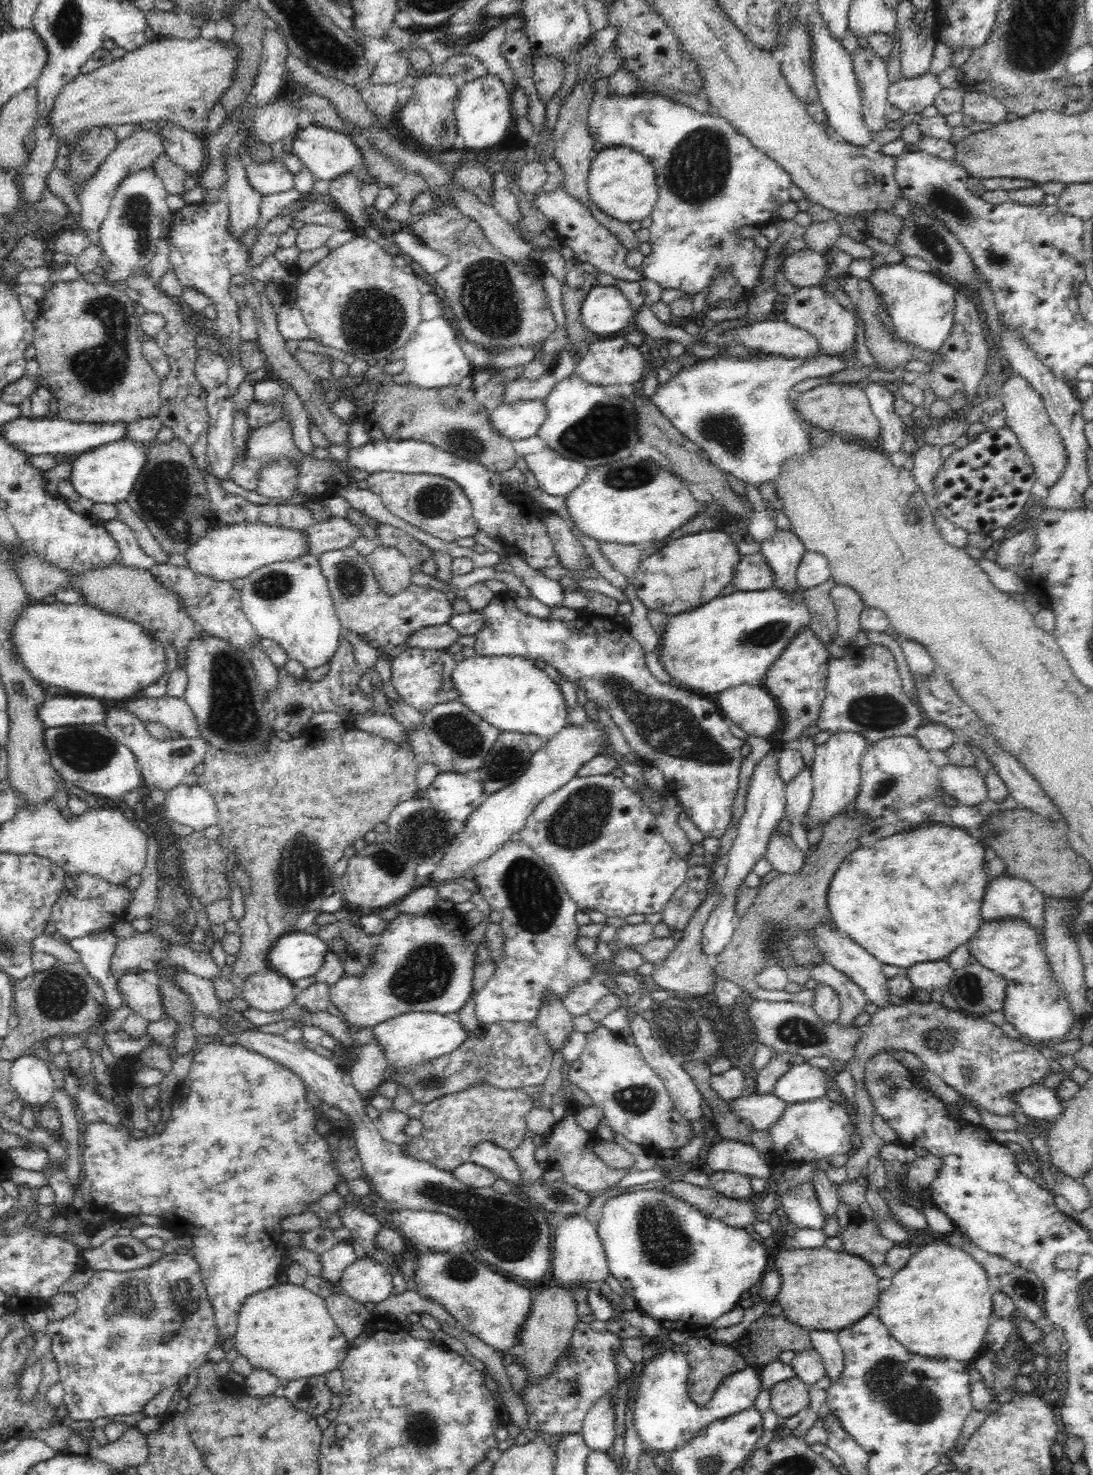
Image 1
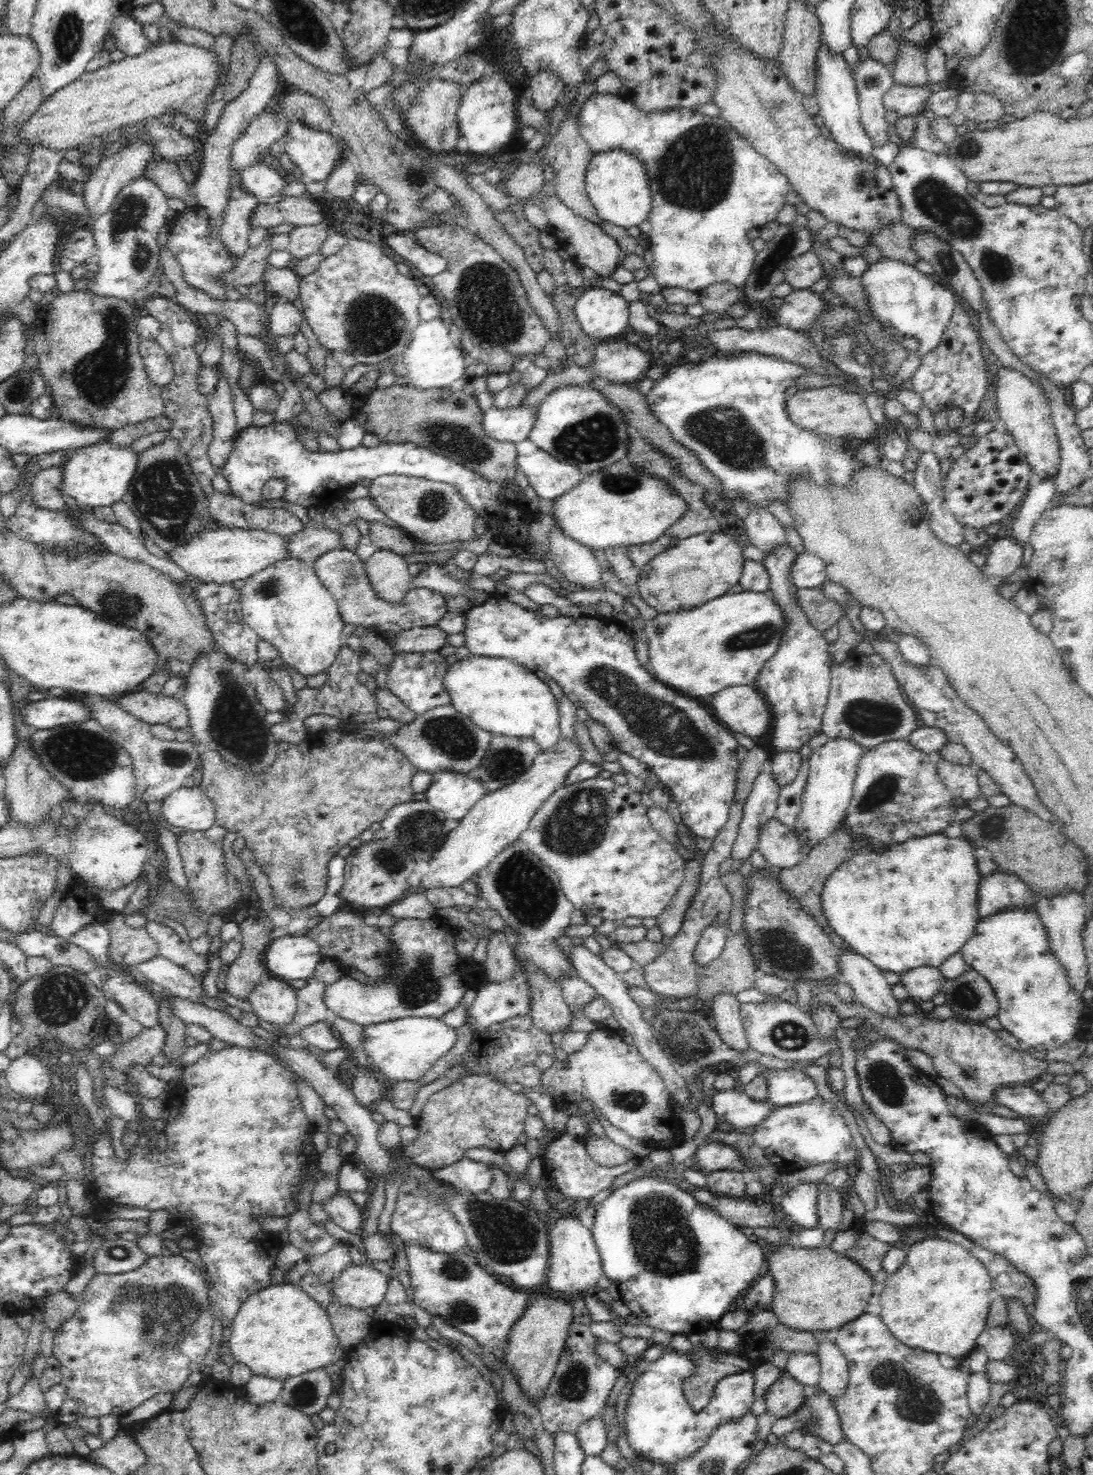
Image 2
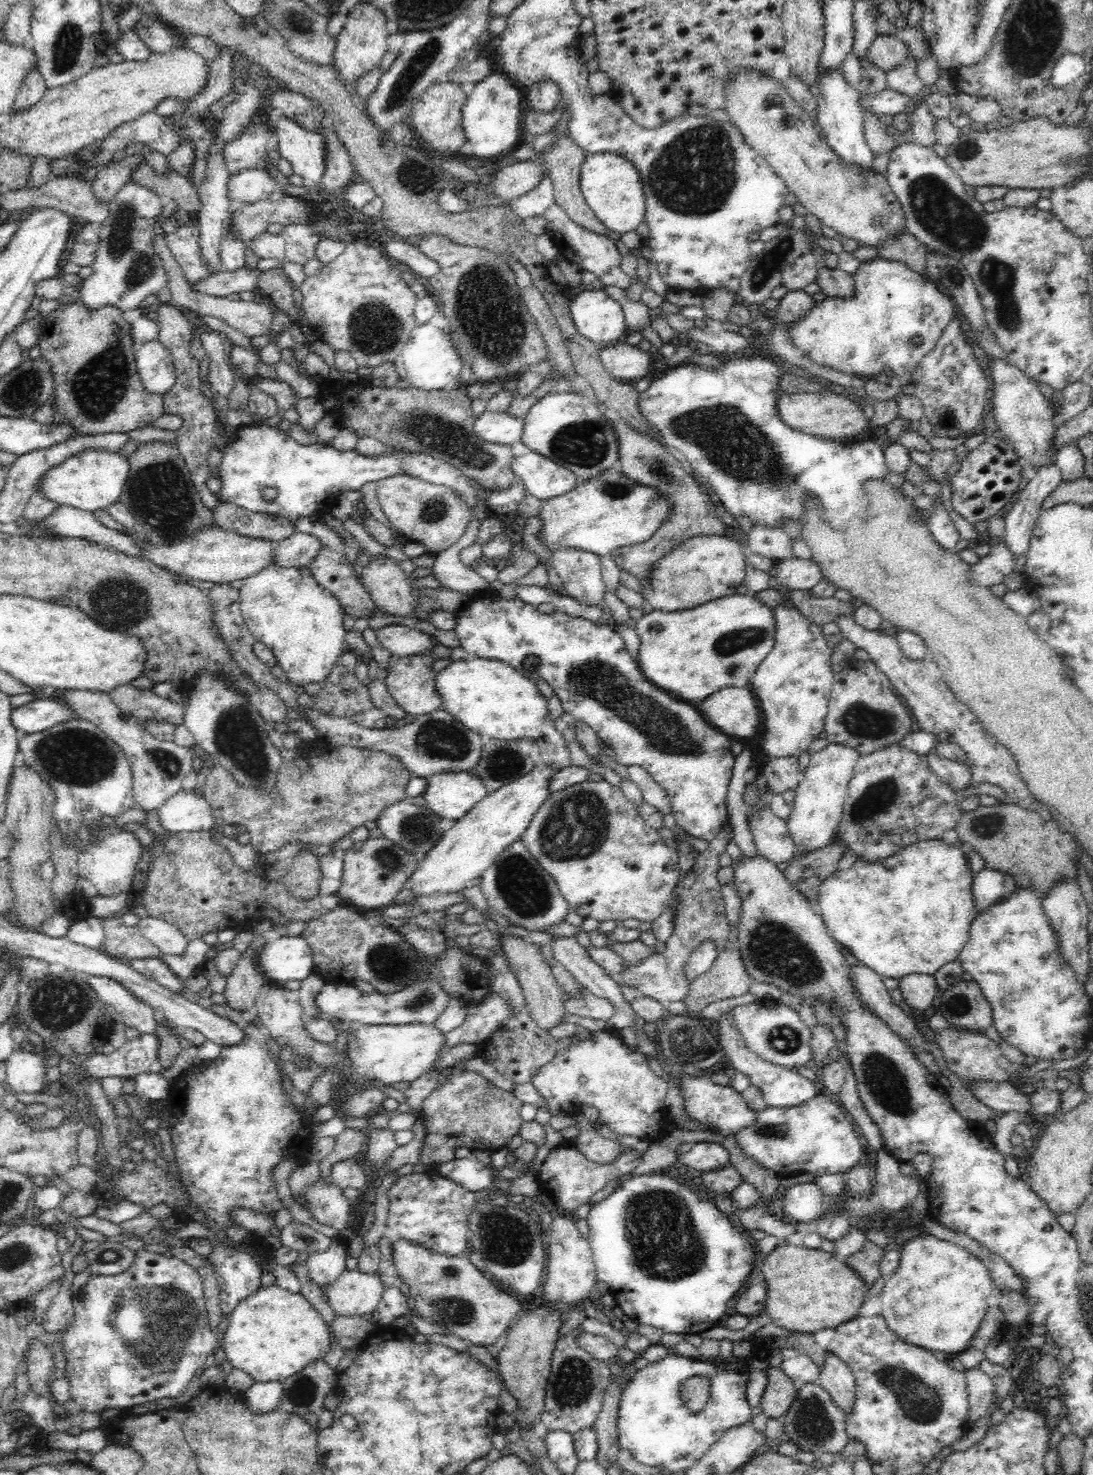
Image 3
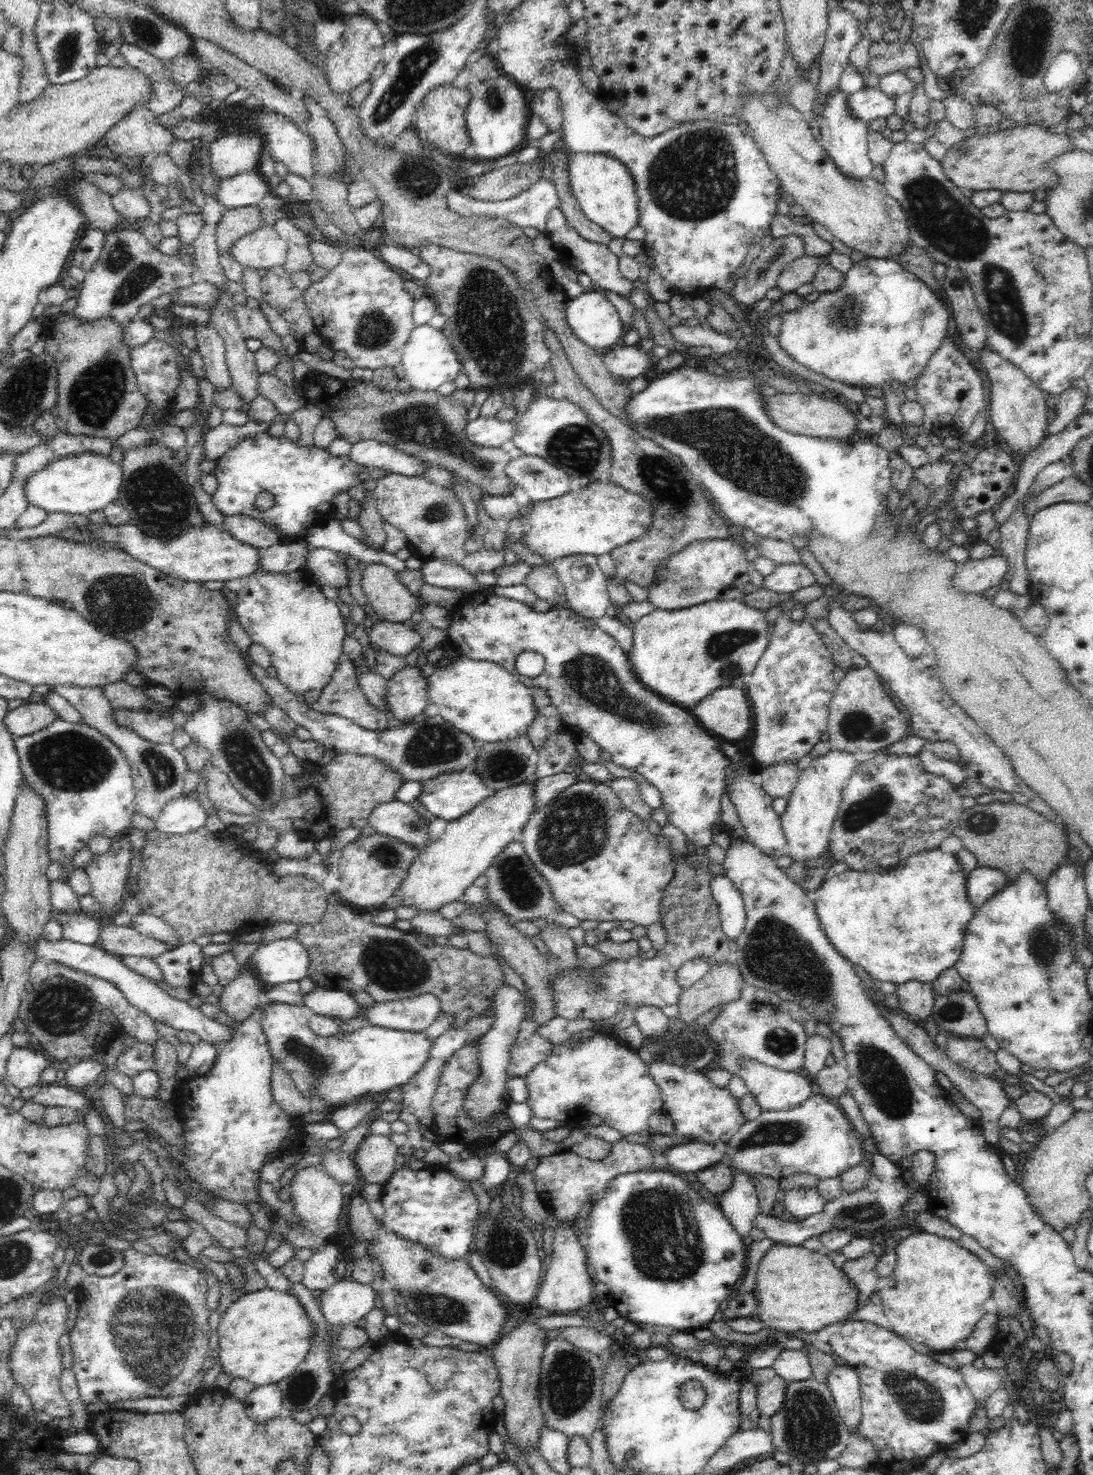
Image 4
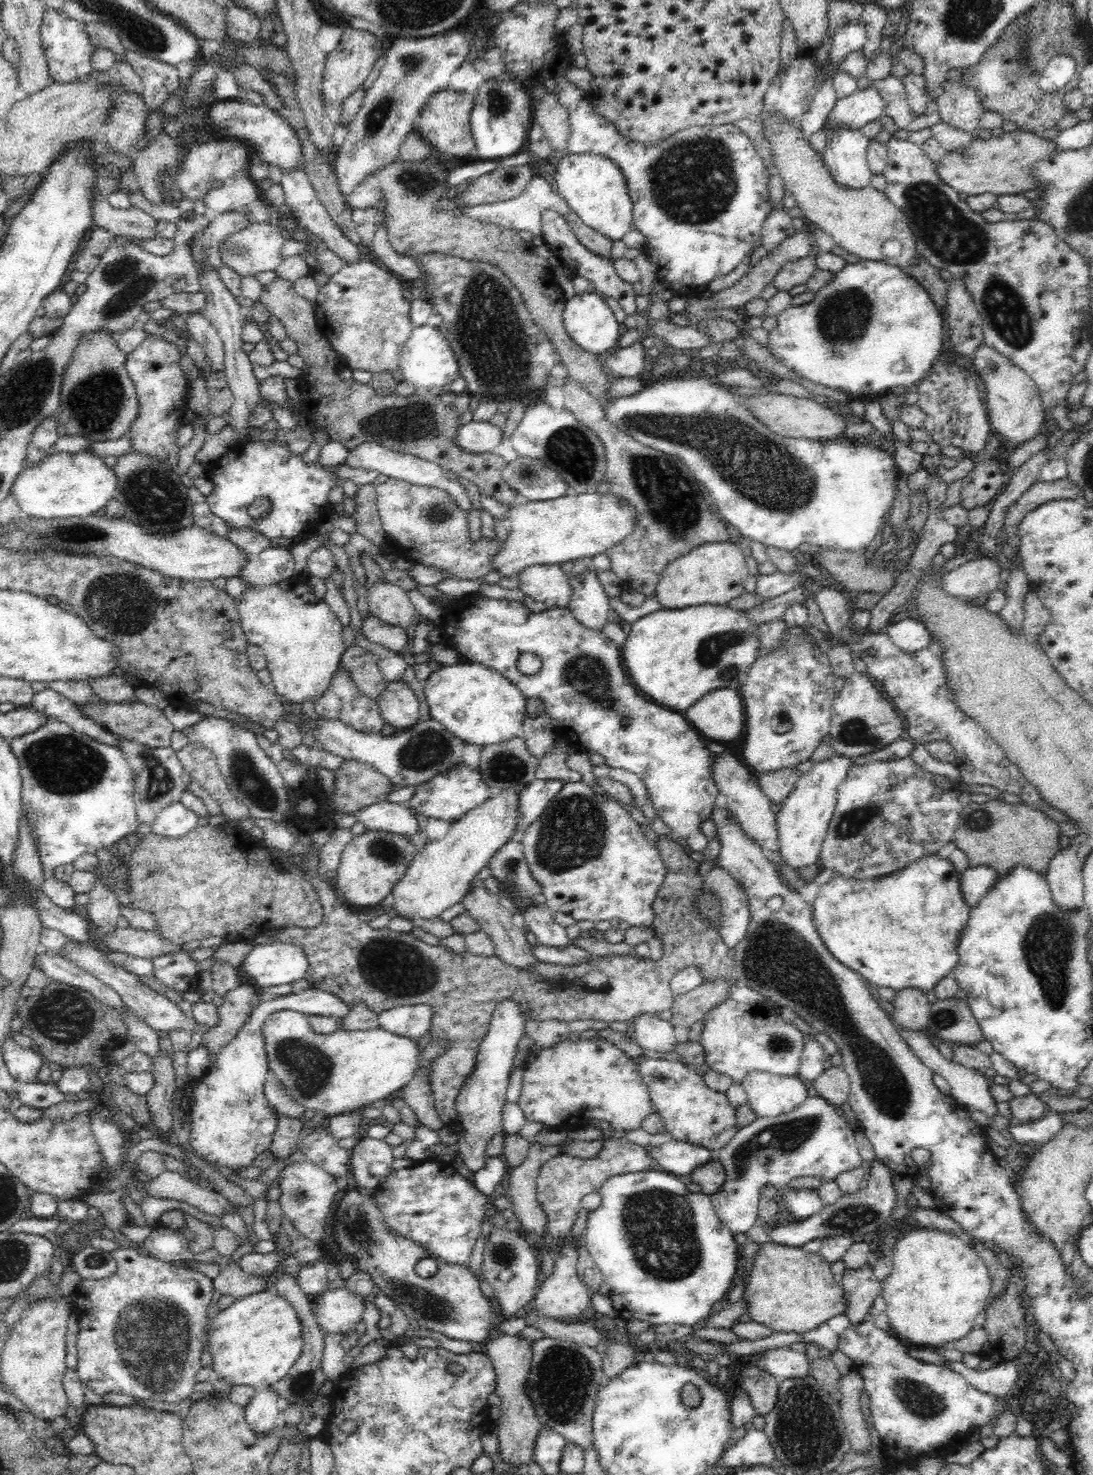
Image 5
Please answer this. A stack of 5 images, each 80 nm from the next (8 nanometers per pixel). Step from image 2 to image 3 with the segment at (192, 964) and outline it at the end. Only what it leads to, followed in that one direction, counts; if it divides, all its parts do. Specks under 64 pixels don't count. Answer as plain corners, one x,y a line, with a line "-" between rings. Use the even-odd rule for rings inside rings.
149,916
139,918
137,927
150,942
160,947
162,955
184,954
188,940
176,925

